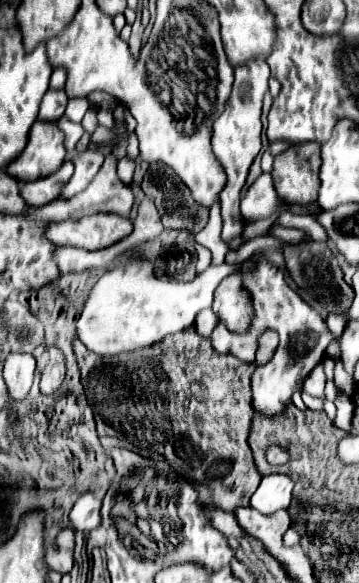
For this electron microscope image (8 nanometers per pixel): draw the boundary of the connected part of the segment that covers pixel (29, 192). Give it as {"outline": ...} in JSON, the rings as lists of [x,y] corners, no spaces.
{"outline":[[[64,162],[62,168],[58,172],[54,172],[54,174],[50,174],[48,178],[40,178],[40,180],[22,184],[20,186],[20,196],[24,198],[24,202],[28,206],[34,206],[34,208],[44,206],[44,204],[56,200],[58,190],[62,190],[62,186],[66,184],[66,180],[64,180],[62,174],[68,174],[68,178],[70,178],[72,170],[74,170],[72,162]]]}

